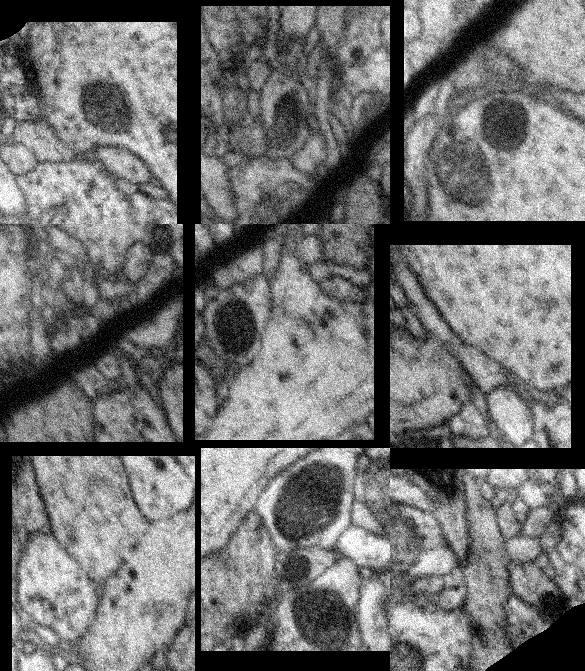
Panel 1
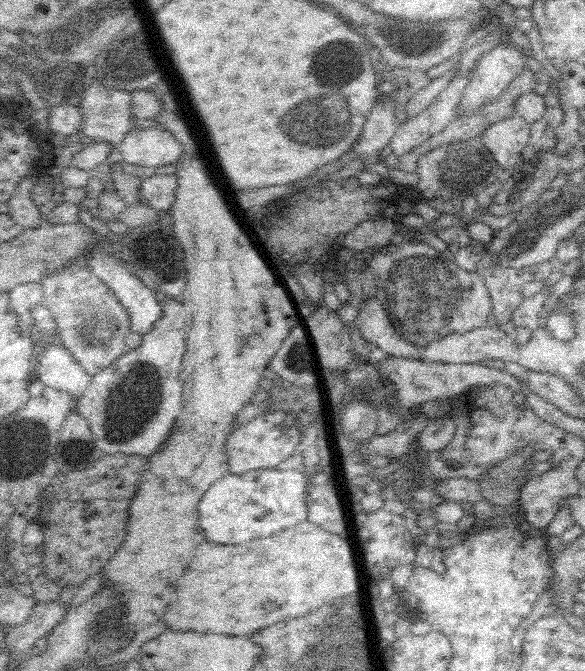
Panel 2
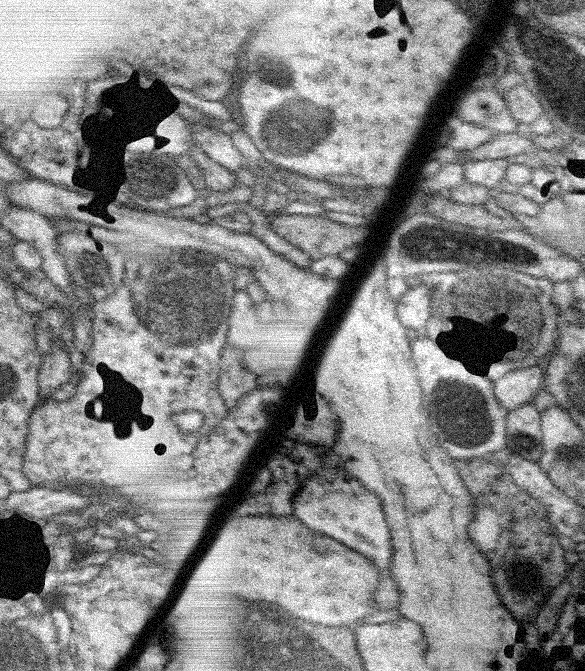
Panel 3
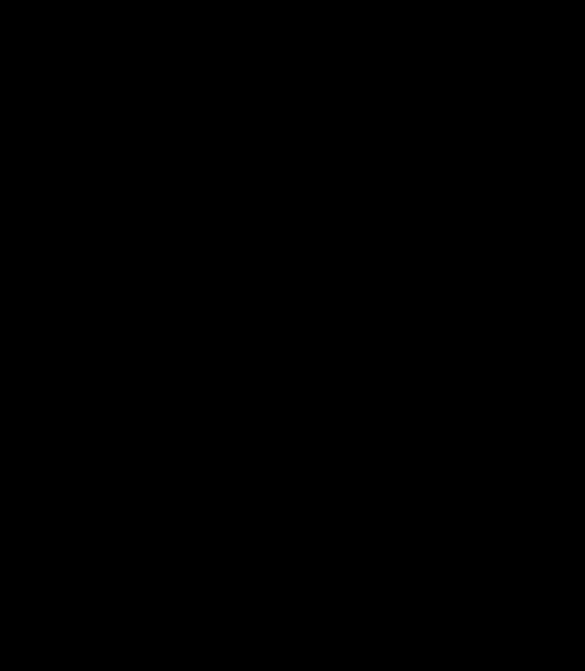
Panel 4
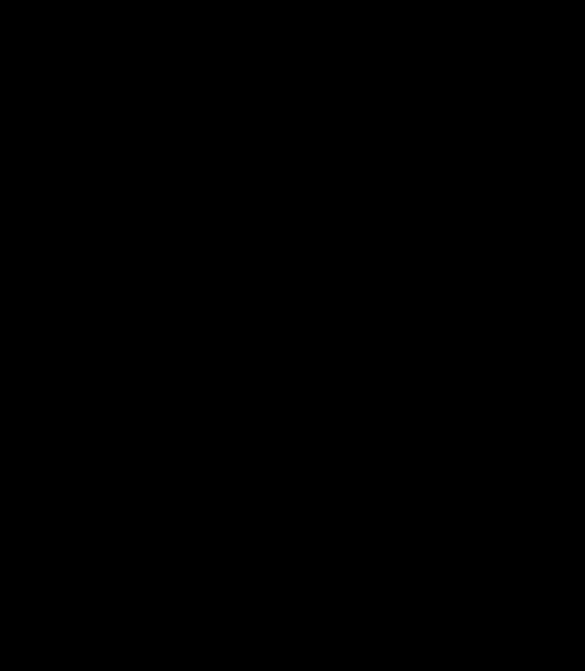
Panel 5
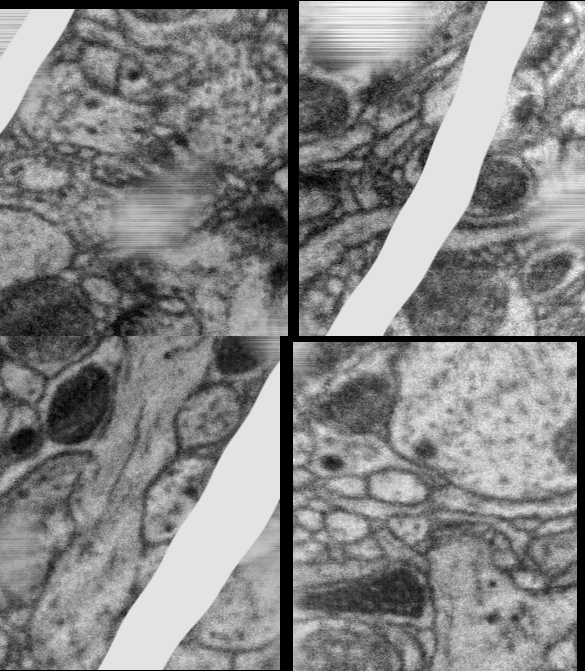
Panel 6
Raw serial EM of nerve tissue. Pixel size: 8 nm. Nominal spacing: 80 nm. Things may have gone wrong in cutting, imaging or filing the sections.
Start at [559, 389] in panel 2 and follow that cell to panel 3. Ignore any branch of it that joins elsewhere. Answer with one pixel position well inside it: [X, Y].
[55, 368]

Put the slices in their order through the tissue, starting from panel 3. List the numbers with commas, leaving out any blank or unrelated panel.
3, 6, 1, 2

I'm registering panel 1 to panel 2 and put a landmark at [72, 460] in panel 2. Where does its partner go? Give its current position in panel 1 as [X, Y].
[286, 571]

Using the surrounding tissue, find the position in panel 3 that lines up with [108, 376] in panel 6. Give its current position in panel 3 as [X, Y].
[425, 377]

